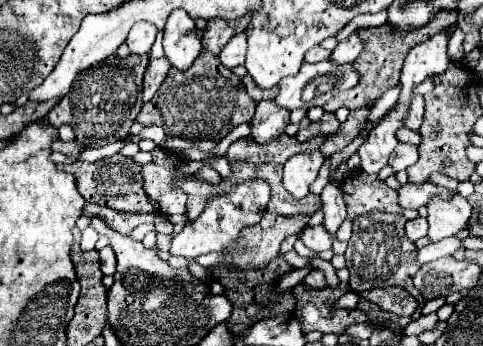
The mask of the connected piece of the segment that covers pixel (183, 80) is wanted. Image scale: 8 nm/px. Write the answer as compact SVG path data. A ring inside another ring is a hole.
M202 53L188 71L168 71L168 77L156 91L156 95L144 103L138 123L158 125L166 135L176 135L182 139L224 139L240 123L248 123L254 115L256 103L246 95L240 79L220 63L218 57Z

